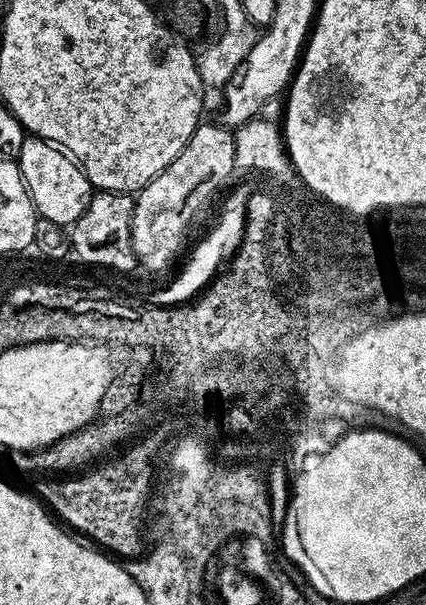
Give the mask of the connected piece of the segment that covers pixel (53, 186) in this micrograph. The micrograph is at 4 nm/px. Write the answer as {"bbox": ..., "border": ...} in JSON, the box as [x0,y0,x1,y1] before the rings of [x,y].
{"bbox":[18,135,94,226],"border":[[[29,135],[22,142],[18,153],[18,163],[20,173],[24,179],[24,185],[28,191],[28,197],[32,199],[32,205],[36,207],[36,215],[42,219],[49,219],[61,226],[71,226],[86,210],[86,206],[92,201],[94,189],[92,183],[86,178],[86,174],[81,170],[79,164],[64,151],[63,148],[49,144],[40,136]]]}

